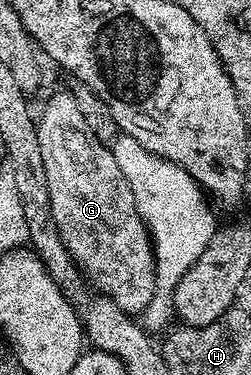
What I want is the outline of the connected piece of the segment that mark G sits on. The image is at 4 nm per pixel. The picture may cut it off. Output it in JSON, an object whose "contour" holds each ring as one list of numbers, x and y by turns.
{"contour":[[71,91,56,93,45,103,44,110,38,113,36,130,38,131,38,147,42,147,42,163,46,166,46,187,50,187,50,211,54,215,54,223,58,227,58,231,62,235,62,241,66,243,70,255,76,260,76,265,80,272,86,275,87,280,103,296,110,298,110,300,116,303,124,313,129,315,143,314,144,308,148,306,150,299,158,291,156,288,156,254,152,251,152,239,148,232,148,226,140,218,140,212,134,203,134,195,130,191,130,183,126,183,126,175,122,171,122,167,118,167,111,148,103,145,94,135,94,131,90,131,90,127,86,127,86,119,82,119,82,111,78,111,78,103]]}

